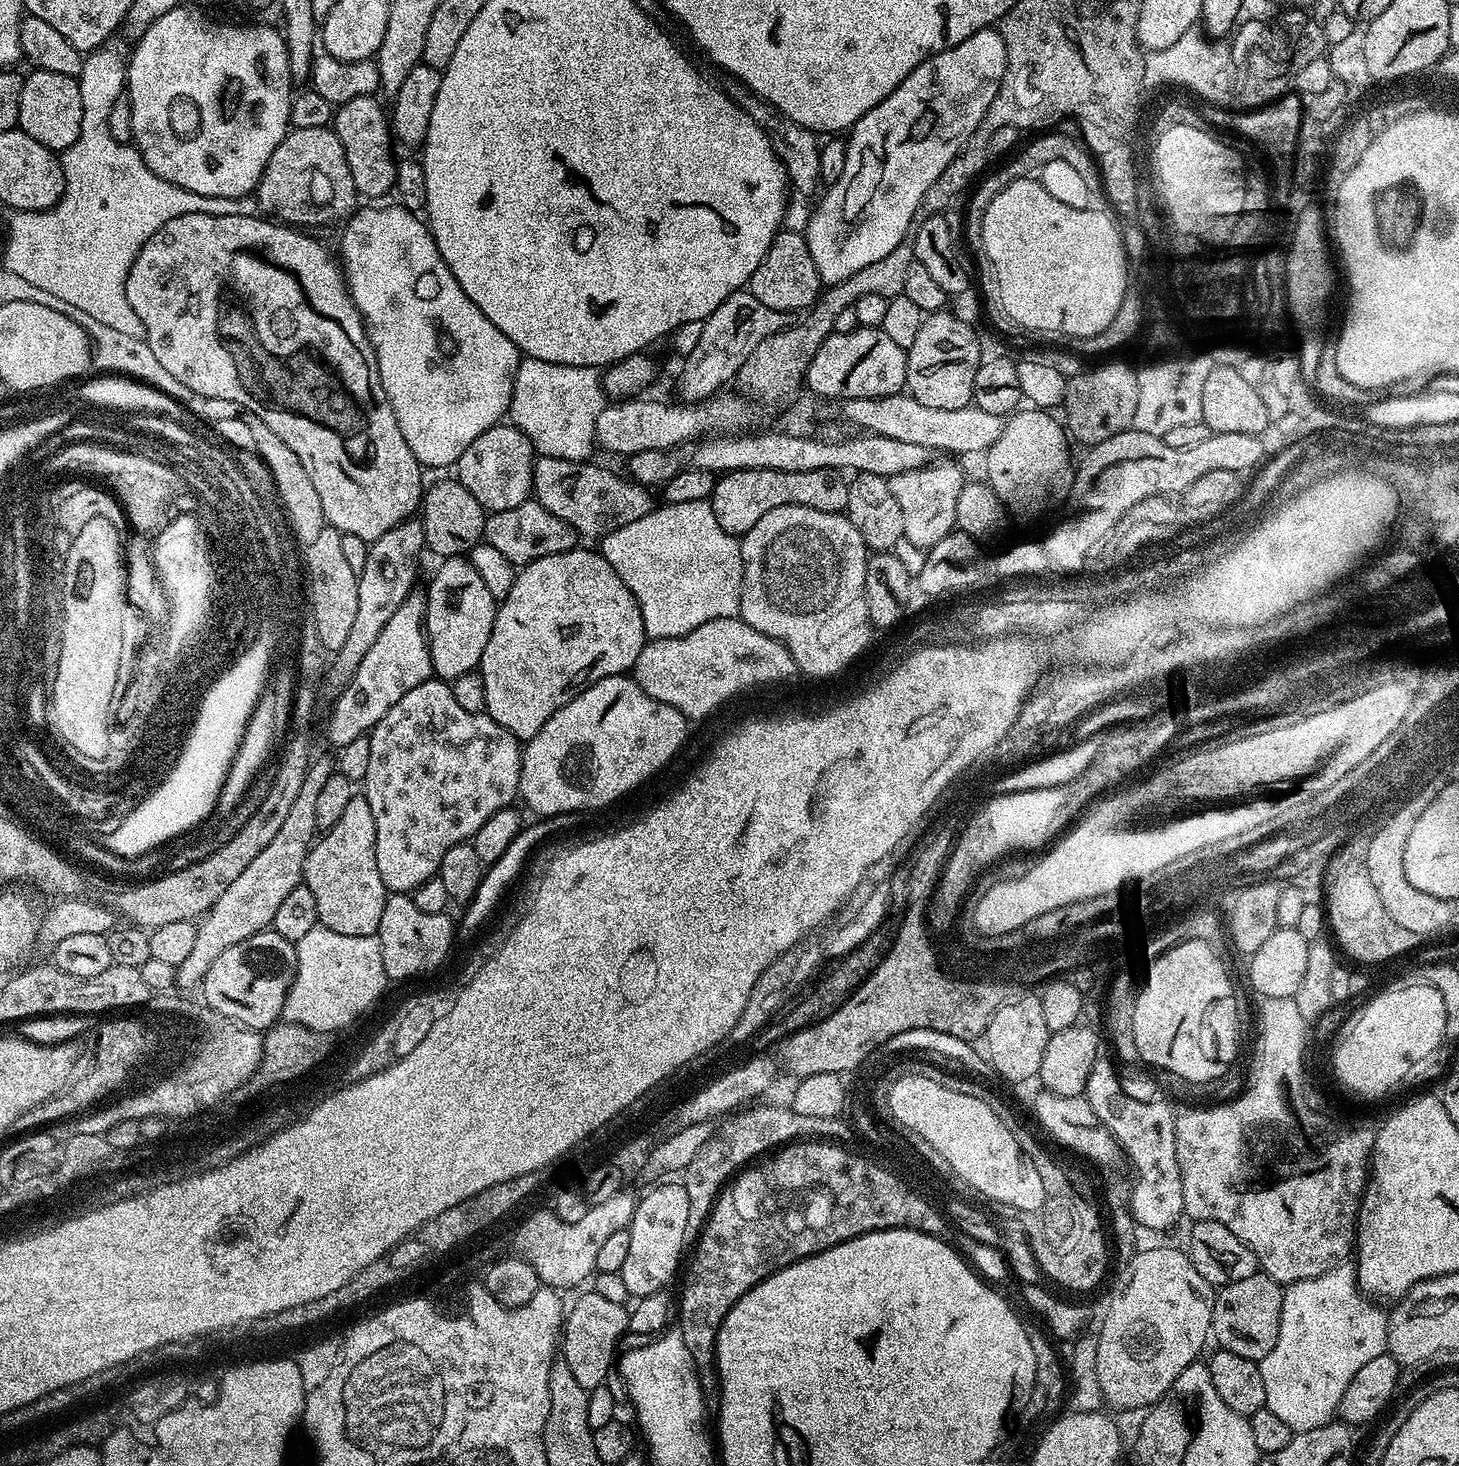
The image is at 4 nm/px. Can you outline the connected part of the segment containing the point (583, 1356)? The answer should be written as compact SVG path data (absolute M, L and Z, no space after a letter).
M593 1290L586 1292L585 1296L578 1297L570 1304L564 1317L562 1363L570 1366L570 1374L574 1374L578 1386L591 1390L601 1387L609 1379L608 1371L611 1368L613 1371L616 1347L628 1332L629 1309L623 1304L609 1302Z

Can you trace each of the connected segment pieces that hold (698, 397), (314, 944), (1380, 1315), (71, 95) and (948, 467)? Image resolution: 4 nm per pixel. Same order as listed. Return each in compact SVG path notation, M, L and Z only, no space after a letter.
M741 290L730 298L726 298L726 302L722 302L722 306L718 306L718 310L714 310L714 314L710 314L704 321L702 338L698 338L698 346L694 346L692 353L683 361L679 399L690 404L699 404L700 401L709 400L711 396L717 395L723 389L720 388L723 384L731 385L735 381L742 362L746 362L746 358L754 354L754 346L758 346L762 338L781 331L786 324L784 320L786 320L785 313L770 310L770 306L762 306L762 302L758 302L758 298L754 298L754 294L750 291Z
M317 924L294 946L294 979L284 999L283 1019L317 1032L335 1033L346 1027L358 1014L364 1013L388 986L382 962L380 940L376 936L344 935Z
M1348 1262L1331 1268L1318 1278L1306 1278L1284 1288L1278 1342L1274 1350L1258 1363L1262 1384L1266 1386L1266 1407L1278 1414L1278 1418L1282 1418L1286 1426L1290 1426L1293 1434L1333 1423L1334 1417L1340 1411L1342 1398L1358 1370L1362 1370L1366 1362L1385 1355L1389 1313L1383 1312L1376 1304L1379 1303L1373 1302L1362 1291L1356 1269Z
M32 70L24 76L22 86L22 102L18 106L20 131L30 134L34 142L42 142L50 151L57 154L63 153L78 138L78 130L82 130L82 94L80 93L80 81L75 76L52 73L47 71Z
M940 458L925 464L918 470L906 470L906 474L887 477L890 494L894 494L898 507L902 510L904 538L914 546L925 550L942 542L942 538L949 536L956 528L958 494L962 494L966 477L962 469L948 460L951 459Z

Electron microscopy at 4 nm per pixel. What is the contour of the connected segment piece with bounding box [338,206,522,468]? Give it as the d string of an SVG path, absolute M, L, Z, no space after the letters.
M401 206L363 208L361 207L348 217L346 221L348 229L345 230L344 237L340 240L338 260L342 265L343 275L346 277L346 287L353 304L360 311L360 319L364 321L364 332L368 336L368 343L372 345L378 362L380 381L384 392L388 395L390 406L394 410L398 426L402 430L402 438L406 438L406 446L410 446L410 450L421 465L428 467L429 464L432 468L444 468L447 464L448 467L455 465L456 460L462 458L462 450L466 450L466 446L470 446L470 442L474 442L474 438L478 438L478 434L486 434L486 430L490 430L505 419L512 401L512 387L516 371L520 369L522 353L514 342L510 342L510 338L506 338L506 334L502 334L502 330L498 330L498 326L494 326L494 322L490 322L490 318L486 318L486 314L482 314L482 310L478 310L478 306L469 298L466 290L462 290L462 286L458 286L450 266L446 266L446 262L434 242L427 223L415 211L409 211Z

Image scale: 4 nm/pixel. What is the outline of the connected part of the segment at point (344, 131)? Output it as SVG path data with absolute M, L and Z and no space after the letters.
M376 96L350 98L350 102L339 105L334 112L334 131L338 142L342 142L342 150L346 150L346 166L350 166L350 178L354 178L354 186L361 197L384 196L393 191L396 186L397 161L392 160L392 144L394 137L390 127L390 116L379 104Z

